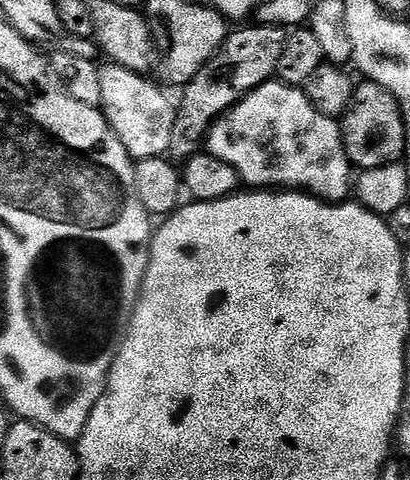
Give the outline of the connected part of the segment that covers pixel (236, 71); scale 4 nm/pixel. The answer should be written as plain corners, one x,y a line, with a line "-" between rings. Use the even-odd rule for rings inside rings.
253,23
253,28
229,31
224,44
198,70
198,74
183,85
180,108
175,109
176,117
172,127
170,152
177,161
186,162
201,151
207,141
213,124
255,88
267,84
276,76
278,58
282,58
282,46
286,46
289,29
273,24
-
180,159
180,160
179,160

